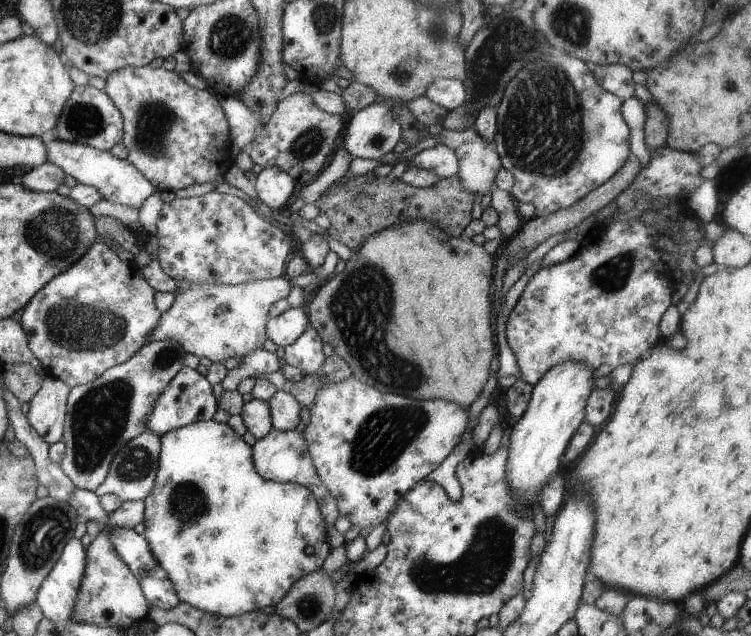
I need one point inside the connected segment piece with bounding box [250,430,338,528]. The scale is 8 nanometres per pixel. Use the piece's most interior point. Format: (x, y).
(280, 456)

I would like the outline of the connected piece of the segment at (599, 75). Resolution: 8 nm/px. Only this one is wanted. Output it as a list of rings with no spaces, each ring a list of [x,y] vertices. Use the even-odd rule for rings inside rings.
[[[596,65],[592,74],[603,90],[621,100],[634,97],[632,73],[620,65]]]

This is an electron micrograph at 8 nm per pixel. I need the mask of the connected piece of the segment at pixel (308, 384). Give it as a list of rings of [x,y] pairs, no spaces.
[[[279,370],[272,374],[261,374],[253,377],[267,380],[270,384],[273,384],[276,390],[291,394],[300,407],[306,408],[312,406],[315,392],[324,383],[324,381],[319,381],[308,375],[305,375],[299,382],[286,381]]]

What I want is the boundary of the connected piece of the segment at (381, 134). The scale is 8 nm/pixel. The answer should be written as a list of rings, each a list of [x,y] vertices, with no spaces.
[[[378,99],[347,122],[339,143],[353,159],[381,159],[401,140],[400,127],[390,114],[390,102]]]

